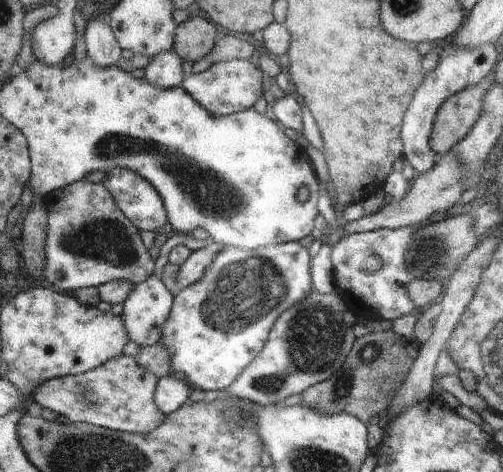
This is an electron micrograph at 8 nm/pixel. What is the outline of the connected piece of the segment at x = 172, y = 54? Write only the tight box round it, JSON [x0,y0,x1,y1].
[145,49,187,89]

